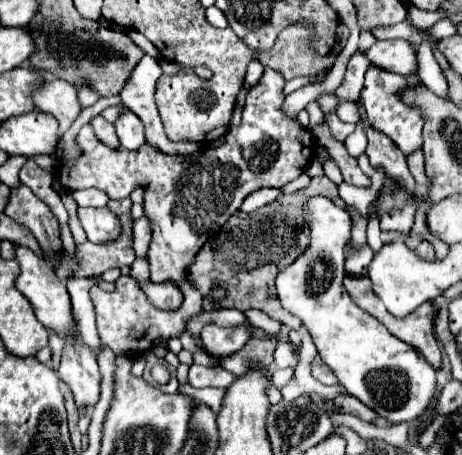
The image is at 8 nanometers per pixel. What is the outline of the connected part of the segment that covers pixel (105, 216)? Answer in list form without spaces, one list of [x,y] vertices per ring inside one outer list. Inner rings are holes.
[[[78,208],[80,222],[90,242],[106,244],[120,236],[120,218],[108,208]]]

